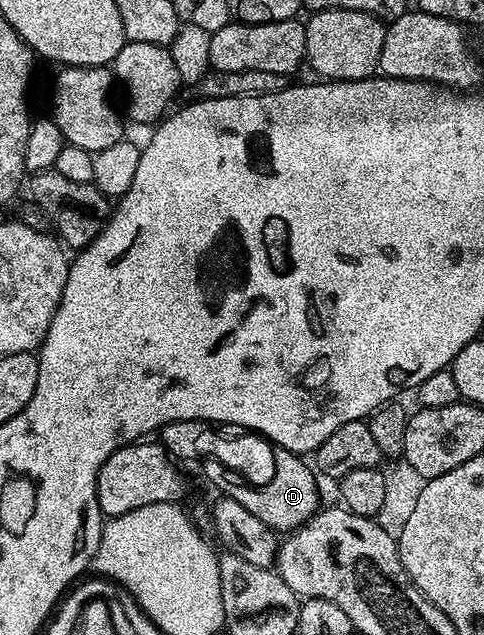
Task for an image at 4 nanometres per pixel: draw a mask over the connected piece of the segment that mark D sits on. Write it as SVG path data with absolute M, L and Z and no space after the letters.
M278 449L273 452L272 463L273 459L274 472L271 473L270 480L263 487L253 487L250 484L253 482L247 481L232 469L220 465L220 461L215 459L201 460L200 467L206 474L207 481L218 490L216 492L232 498L233 501L238 501L240 505L248 509L249 513L252 513L253 517L258 517L270 531L289 533L305 525L319 511L318 483L314 480L315 472L311 464L303 456Z

